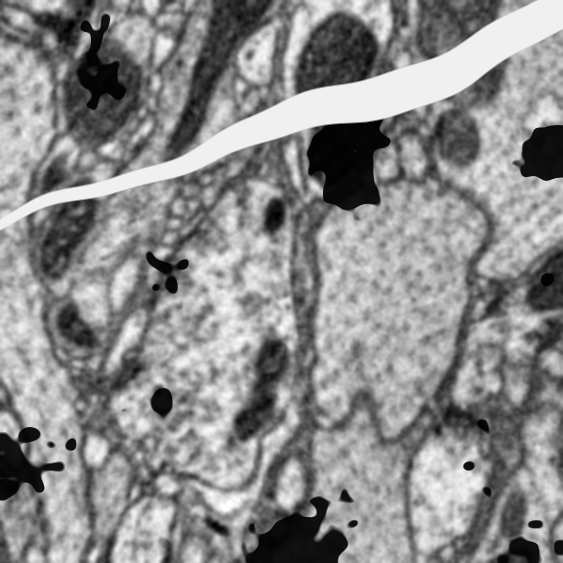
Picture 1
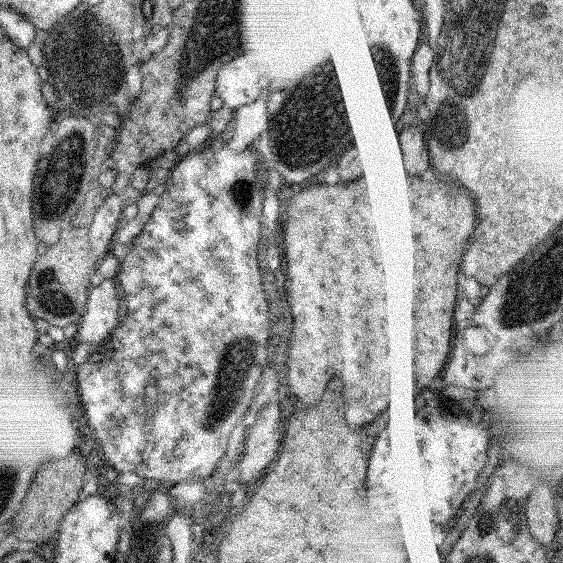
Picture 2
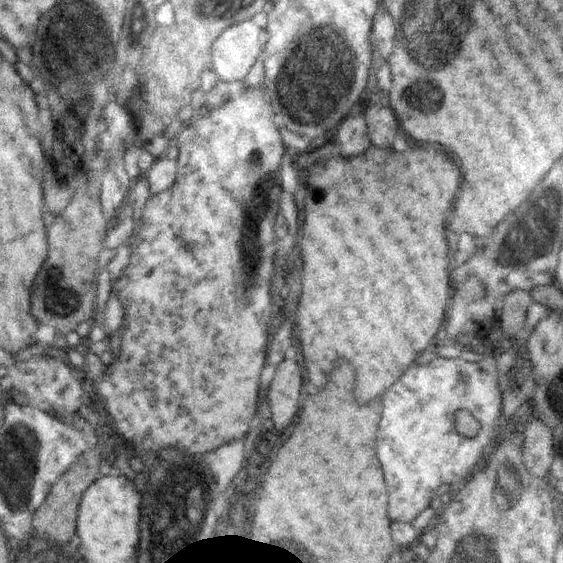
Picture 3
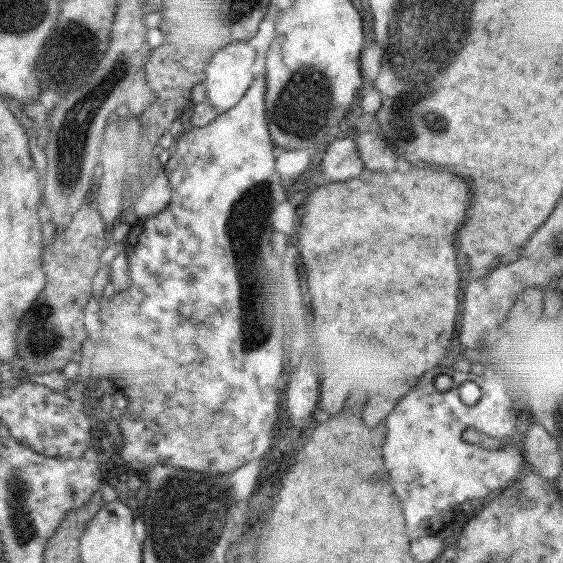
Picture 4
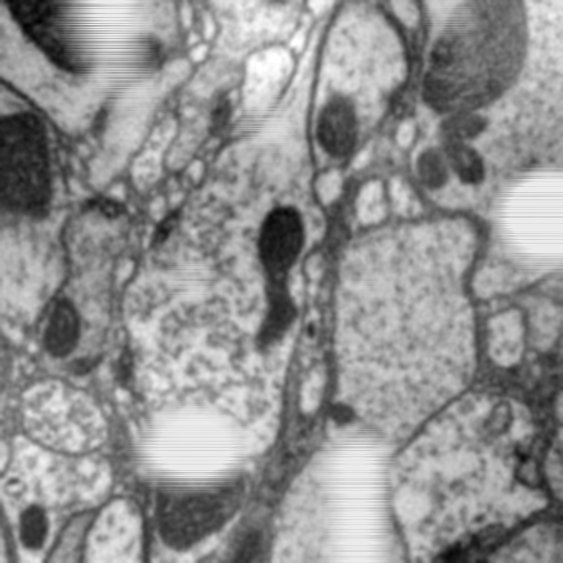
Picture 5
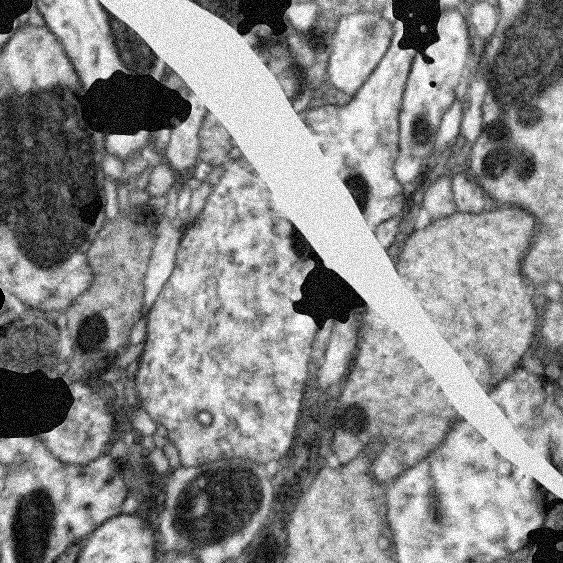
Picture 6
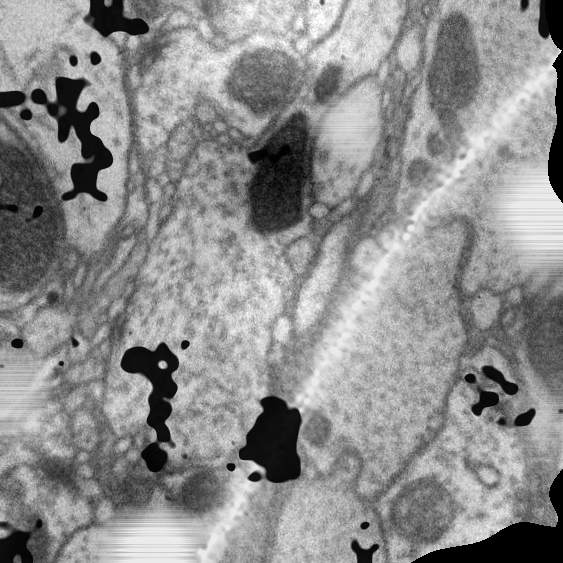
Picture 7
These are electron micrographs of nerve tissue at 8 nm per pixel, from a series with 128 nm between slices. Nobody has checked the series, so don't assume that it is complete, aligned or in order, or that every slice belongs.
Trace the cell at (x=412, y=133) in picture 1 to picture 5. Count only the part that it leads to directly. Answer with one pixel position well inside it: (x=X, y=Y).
(x=406, y=202)

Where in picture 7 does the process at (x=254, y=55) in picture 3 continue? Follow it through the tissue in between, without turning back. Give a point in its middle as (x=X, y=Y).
(x=244, y=86)

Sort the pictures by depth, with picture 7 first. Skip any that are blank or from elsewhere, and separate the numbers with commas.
7, 6, 5, 4, 3, 2, 1

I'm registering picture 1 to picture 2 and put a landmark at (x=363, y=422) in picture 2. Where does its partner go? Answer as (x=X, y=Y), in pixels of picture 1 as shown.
(x=394, y=449)

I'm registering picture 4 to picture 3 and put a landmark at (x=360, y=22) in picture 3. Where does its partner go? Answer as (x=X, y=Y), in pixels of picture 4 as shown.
(x=346, y=45)

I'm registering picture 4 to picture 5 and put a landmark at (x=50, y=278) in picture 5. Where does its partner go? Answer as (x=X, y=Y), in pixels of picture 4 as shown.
(x=17, y=292)

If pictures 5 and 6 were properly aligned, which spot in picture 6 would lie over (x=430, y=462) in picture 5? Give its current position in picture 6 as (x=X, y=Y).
(x=446, y=473)

